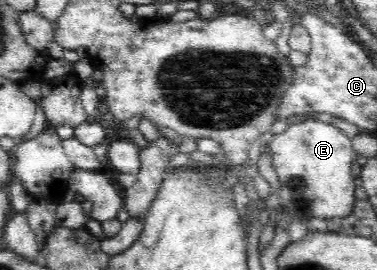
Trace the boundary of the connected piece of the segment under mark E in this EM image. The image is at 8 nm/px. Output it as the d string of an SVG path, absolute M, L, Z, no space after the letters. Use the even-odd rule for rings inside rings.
M307 117L305 121L291 124L284 132L274 135L268 145L273 169L282 185L279 201L287 215L281 219L287 223L307 223L314 217L336 220L353 211L356 186L351 163L357 153L345 132L315 117Z

